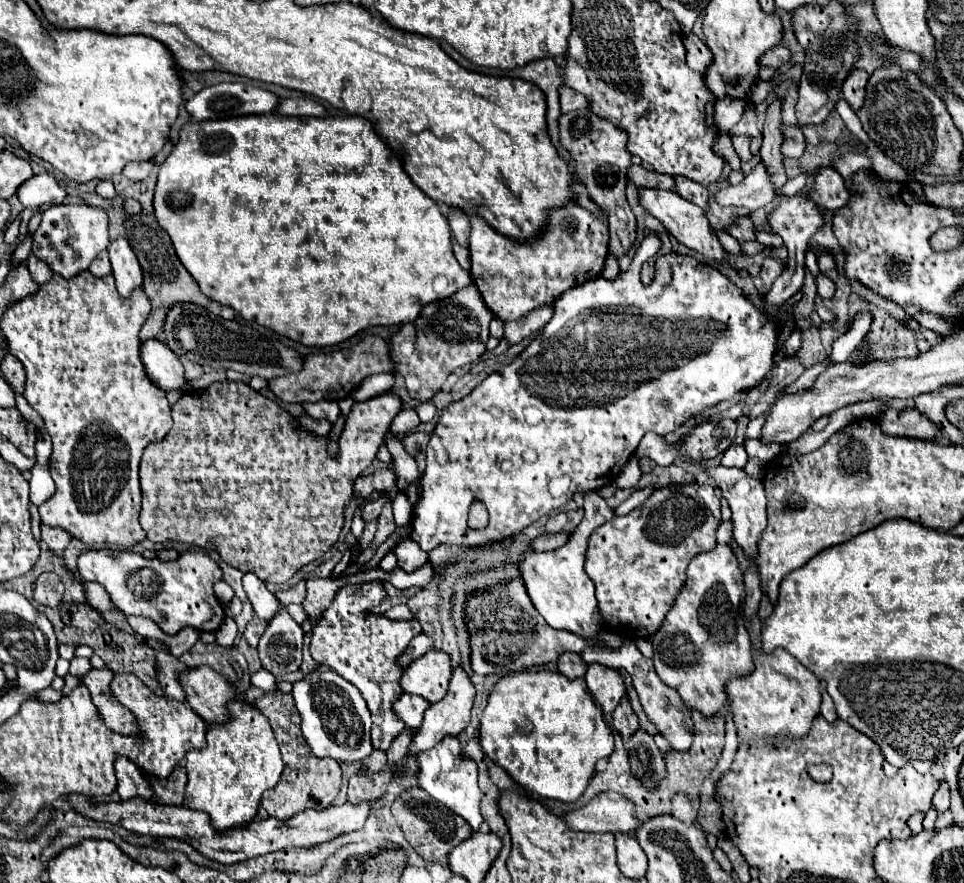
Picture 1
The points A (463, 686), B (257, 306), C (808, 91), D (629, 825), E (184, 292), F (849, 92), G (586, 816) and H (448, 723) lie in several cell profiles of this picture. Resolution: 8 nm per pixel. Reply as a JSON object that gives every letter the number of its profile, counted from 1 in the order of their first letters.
{"A":1,"B":2,"C":3,"D":4,"E":5,"F":6,"G":4,"H":1}

